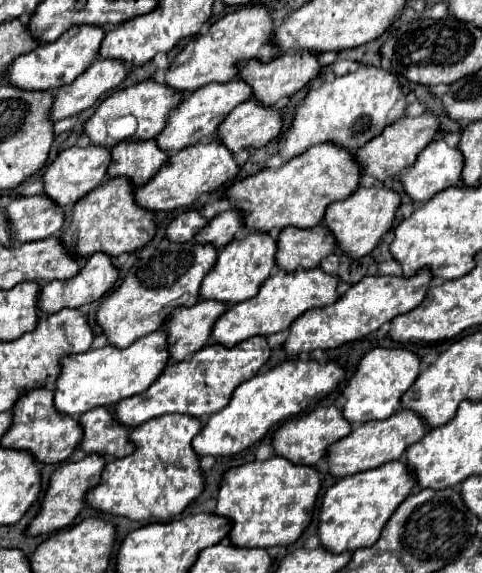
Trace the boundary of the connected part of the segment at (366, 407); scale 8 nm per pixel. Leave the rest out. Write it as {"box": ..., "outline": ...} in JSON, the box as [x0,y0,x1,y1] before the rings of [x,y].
{"box":[343,348,419,424],"outline":[[[373,348],[369,350],[355,374],[349,378],[349,382],[343,388],[345,404],[343,404],[343,414],[351,424],[361,424],[361,422],[371,422],[371,420],[387,420],[395,412],[401,410],[401,396],[411,388],[411,384],[419,376],[419,358],[411,350],[405,348]]]}

